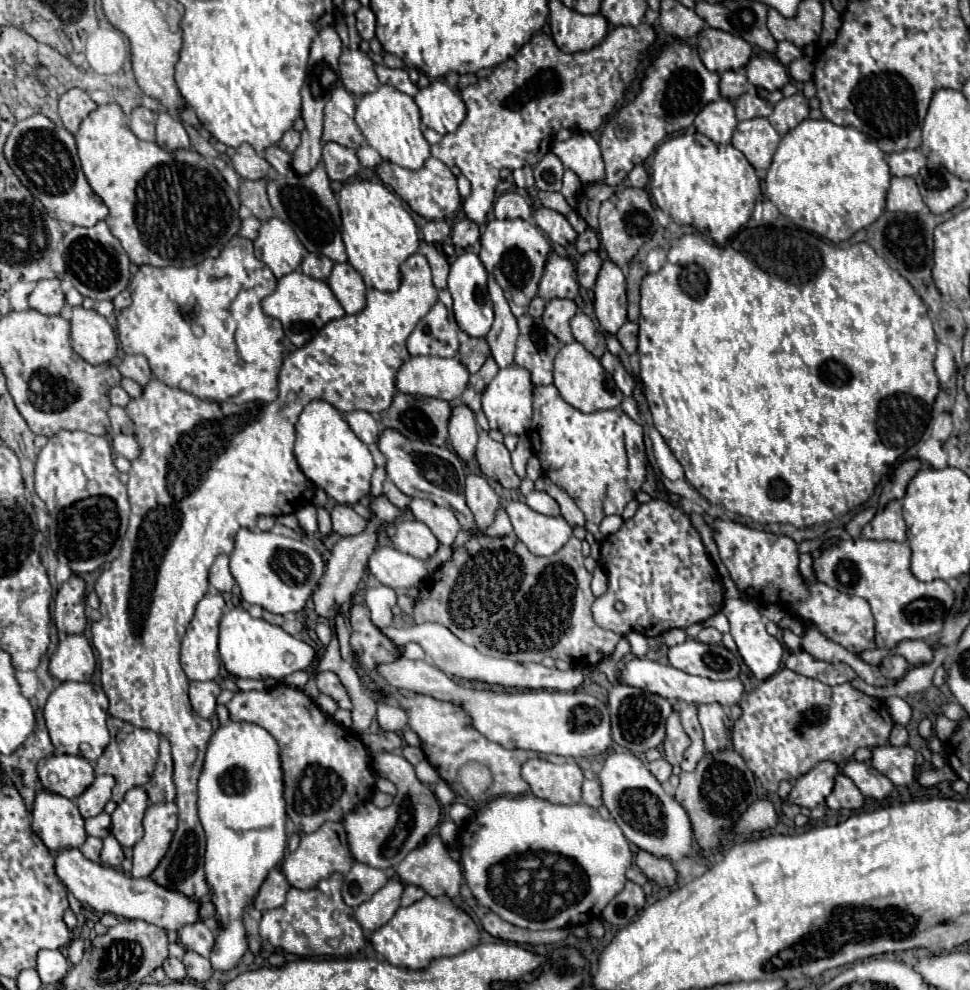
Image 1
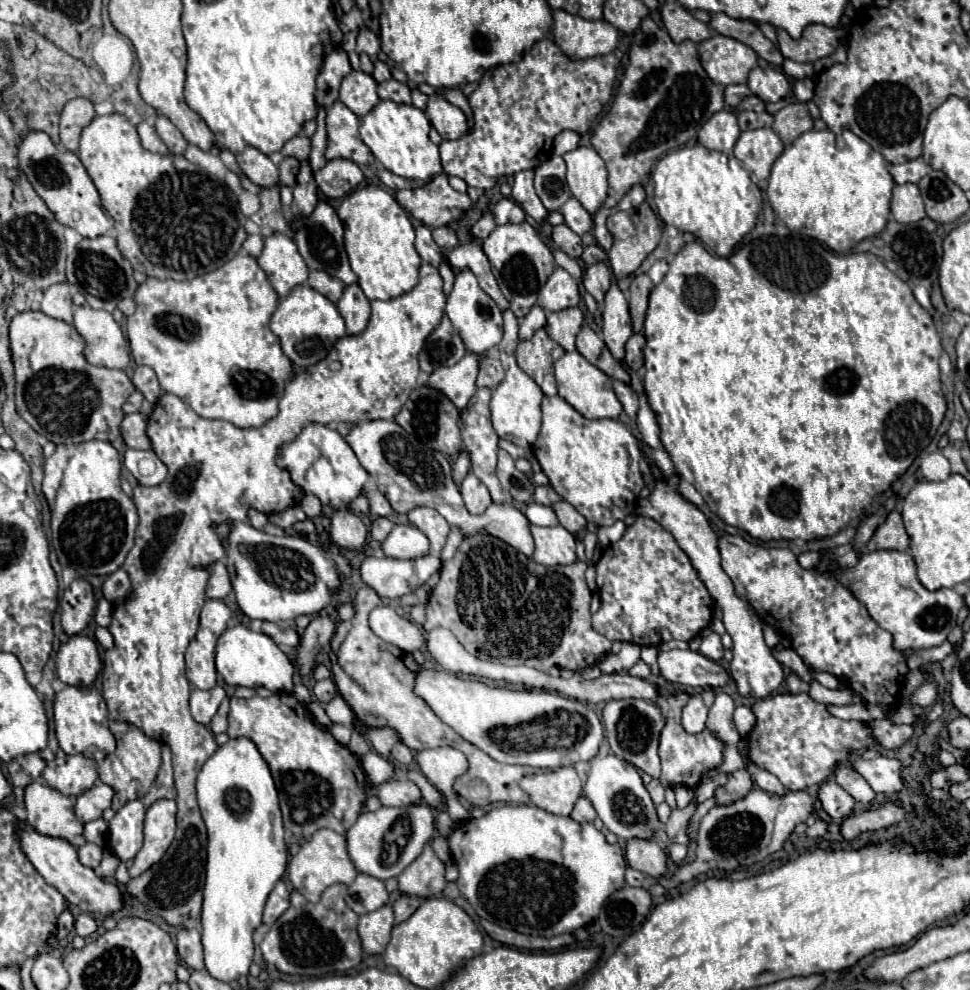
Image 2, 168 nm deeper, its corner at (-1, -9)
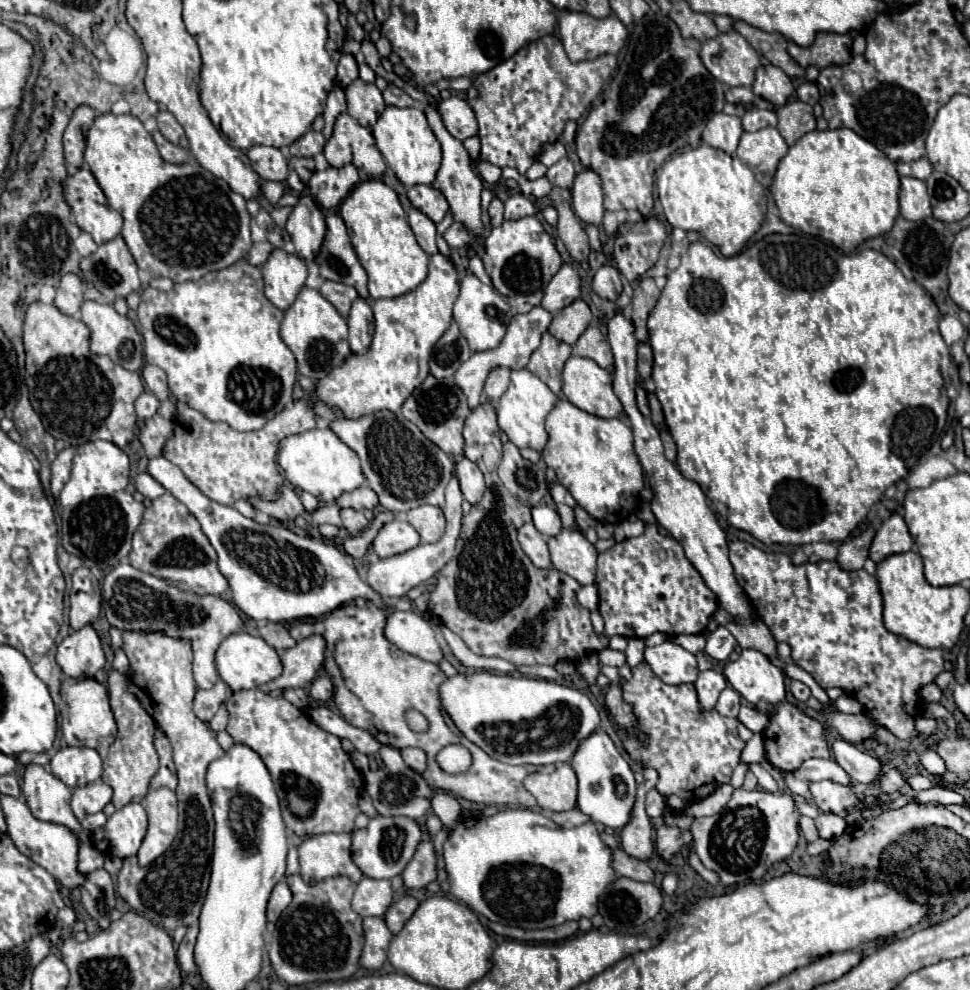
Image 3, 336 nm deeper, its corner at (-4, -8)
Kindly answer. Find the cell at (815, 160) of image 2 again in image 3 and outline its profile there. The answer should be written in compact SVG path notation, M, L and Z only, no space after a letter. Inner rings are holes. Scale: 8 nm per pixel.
M850 128L814 130L804 134L794 146L790 146L788 154L780 160L770 188L776 206L780 210L780 218L788 226L830 240L846 254L852 252L864 240L880 236L892 228L898 216L898 190L900 190L900 180L896 164L888 160L874 144L858 136Z

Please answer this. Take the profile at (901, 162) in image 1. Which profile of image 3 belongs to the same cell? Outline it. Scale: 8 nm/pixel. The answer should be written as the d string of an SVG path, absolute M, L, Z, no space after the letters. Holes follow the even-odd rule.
M926 158L908 162L908 164L898 162L896 166L898 166L900 176L912 176L912 178L918 178L918 180L926 180L932 174L932 164Z

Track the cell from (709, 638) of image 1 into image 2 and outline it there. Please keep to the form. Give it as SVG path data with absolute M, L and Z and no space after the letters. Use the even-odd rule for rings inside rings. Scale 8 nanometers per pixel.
M713 631L709 635L703 637L701 641L701 649L699 649L705 657L713 659L713 661L721 661L723 659L723 645L721 645L721 637Z

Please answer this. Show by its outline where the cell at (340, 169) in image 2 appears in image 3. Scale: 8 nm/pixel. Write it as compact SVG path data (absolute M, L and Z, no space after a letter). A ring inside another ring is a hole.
M346 164L342 168L326 168L316 170L308 182L312 196L324 208L336 208L348 192L360 182L358 168L354 164Z

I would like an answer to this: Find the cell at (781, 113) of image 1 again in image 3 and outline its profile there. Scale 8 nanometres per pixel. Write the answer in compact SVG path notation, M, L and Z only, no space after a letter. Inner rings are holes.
M790 100L788 104L780 106L776 110L778 116L778 132L782 132L782 138L786 144L794 144L798 138L802 138L806 132L816 130L816 118L812 114L812 106L800 100Z

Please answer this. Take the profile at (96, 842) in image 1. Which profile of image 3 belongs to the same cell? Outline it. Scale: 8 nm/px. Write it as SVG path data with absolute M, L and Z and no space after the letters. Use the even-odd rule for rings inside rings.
M92 842L80 844L80 850L78 850L78 870L82 874L90 874L90 872L102 868L102 864L104 864L104 854Z

